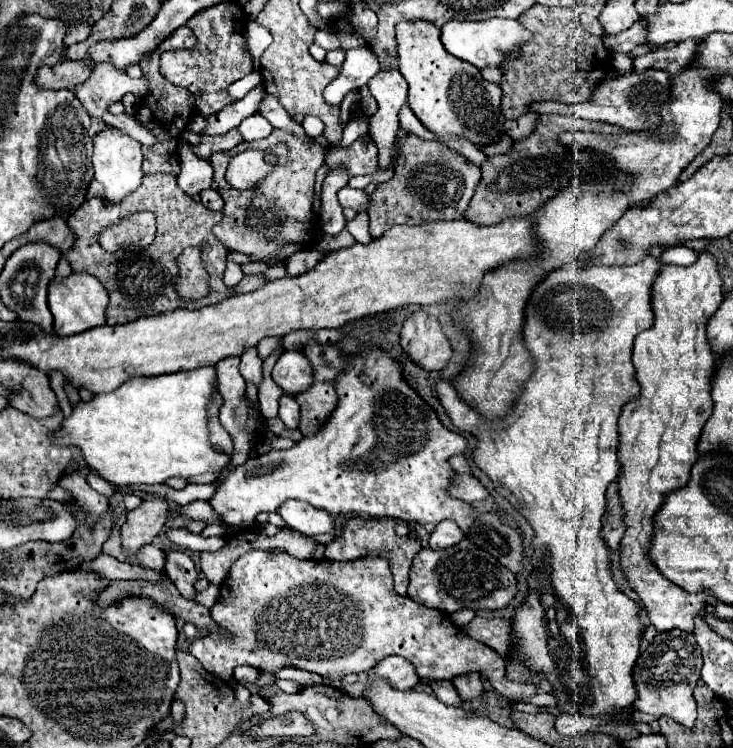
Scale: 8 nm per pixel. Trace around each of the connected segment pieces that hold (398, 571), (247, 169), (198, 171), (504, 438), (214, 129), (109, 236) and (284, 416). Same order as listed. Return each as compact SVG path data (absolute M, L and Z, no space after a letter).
M352 517L344 523L342 533L330 541L326 545L326 559L330 561L352 561L364 555L382 555L392 569L394 575L394 589L398 595L406 595L408 589L408 573L410 573L410 565L414 555L420 551L420 539L412 539L408 535L398 537L394 533L396 521L394 519L360 519L360 517Z
M246 150L236 155L226 171L226 179L236 189L250 189L258 179L272 171L272 163L264 161L266 151Z
M182 141L178 147L178 157L182 171L178 175L178 185L188 195L198 195L200 191L208 189L212 185L212 167L208 161L192 155L192 147L188 147L188 141Z
M646 255L640 263L636 265L622 265L622 267L604 267L604 265L596 265L596 267L580 267L576 263L572 265L566 265L562 269L556 269L552 271L550 275L546 275L546 281L542 281L528 305L526 305L526 323L524 323L524 343L528 347L528 351L532 353L534 357L534 373L532 377L528 379L526 383L526 389L524 393L520 395L518 403L512 407L512 415L508 415L506 419L498 419L496 421L490 421L486 423L472 407L468 407L460 397L456 399L456 391L452 387L452 379L442 379L436 383L436 391L438 391L438 399L442 403L442 407L446 409L448 417L452 419L452 423L464 431L464 433L470 433L478 439L472 455L474 455L474 463L490 477L494 489L506 499L510 501L522 515L524 519L530 523L530 527L534 529L534 539L532 539L532 579L528 581L528 595L526 595L526 601L516 609L514 617L510 619L512 623L512 635L514 635L514 643L512 643L512 651L508 653L506 657L506 675L508 679L512 681L518 681L518 683L538 683L540 679L546 679L550 685L552 685L552 695L556 697L556 707L564 713L580 713L580 715L618 715L622 713L622 723L632 723L630 719L632 717L626 717L626 713L632 713L632 705L636 701L636 687L634 687L634 679L632 679L632 669L636 665L636 659L640 657L640 645L642 645L642 635L646 631L646 623L638 621L638 613L640 613L640 605L636 601L632 601L630 597L622 595L614 581L612 581L612 575L610 575L610 569L608 569L608 549L604 545L604 541L600 539L600 529L602 529L602 513L606 511L606 489L608 485L618 477L618 417L620 417L620 411L622 407L632 401L634 397L638 397L640 393L640 387L638 387L638 381L636 381L636 369L632 365L632 341L638 333L642 333L644 329L650 329L652 323L654 323L654 313L652 313L652 307L650 307L650 287L658 275L658 269L660 269L660 263L656 261L656 257L652 255Z
M256 87L244 99L238 99L238 101L234 101L230 105L222 107L218 113L214 113L214 115L210 115L206 119L208 125L202 131L202 135L220 135L220 133L226 133L232 127L240 125L242 119L256 113L256 109L260 105L260 99L264 99L264 95L266 95L264 87Z
M142 211L135 213L120 223L106 227L102 237L104 251L118 251L118 249L146 249L154 241L156 233L156 217L153 213Z
M292 395L280 397L280 419L288 429L296 429L300 423L300 407Z

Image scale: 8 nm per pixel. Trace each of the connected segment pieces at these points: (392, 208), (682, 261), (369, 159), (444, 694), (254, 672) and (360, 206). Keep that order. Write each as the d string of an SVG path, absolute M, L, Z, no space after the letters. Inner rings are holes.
M406 133L404 141L402 137L398 139L396 175L371 195L371 207L367 211L370 235L380 237L392 225L424 225L432 221L462 219L478 181L478 165L438 141L424 141Z
M668 247L662 253L662 261L670 265L690 265L696 261L696 251L688 247Z
M360 137L348 149L334 149L332 147L330 153L326 153L326 163L330 165L330 169L336 163L340 163L342 159L352 175L370 175L377 171L378 150L371 139Z
M436 679L436 683L428 683L428 685L432 687L434 695L436 695L442 703L446 703L446 705L454 705L454 707L460 707L460 705L462 705L462 699L460 699L460 695L456 693L452 681Z
M240 665L234 669L234 679L242 685L250 685L250 683L256 683L258 679L258 669L256 667L250 667L250 665Z
M350 187L338 191L338 201L342 207L352 207L354 211L366 211L370 207L370 197L364 191Z

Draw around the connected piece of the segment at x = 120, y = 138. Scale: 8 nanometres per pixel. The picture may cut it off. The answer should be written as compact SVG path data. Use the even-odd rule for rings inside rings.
M106 127L104 131L94 135L94 155L92 155L92 165L94 165L94 177L104 185L106 189L106 199L110 203L120 203L126 195L136 191L142 183L142 145L134 141L130 135L116 127Z

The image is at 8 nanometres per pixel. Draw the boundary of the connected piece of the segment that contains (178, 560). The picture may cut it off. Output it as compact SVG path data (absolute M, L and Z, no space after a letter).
M174 549L166 551L166 575L168 579L172 579L172 583L176 583L176 589L186 599L194 599L194 583L198 579L198 571L194 567L194 561L186 553Z

